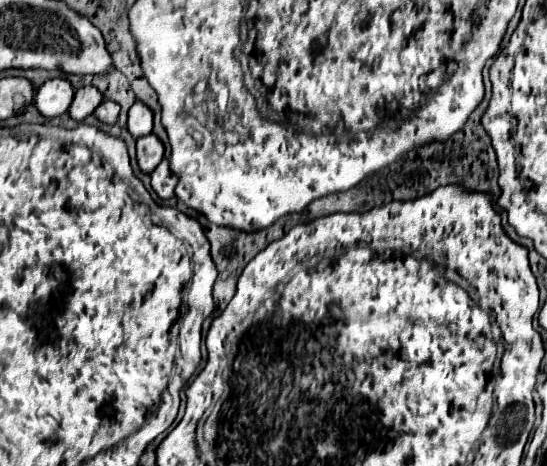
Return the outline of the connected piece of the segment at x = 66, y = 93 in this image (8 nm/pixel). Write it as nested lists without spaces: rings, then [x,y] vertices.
[[[50,79],[36,93],[36,109],[52,119],[68,111],[74,97],[74,89],[66,79]]]

